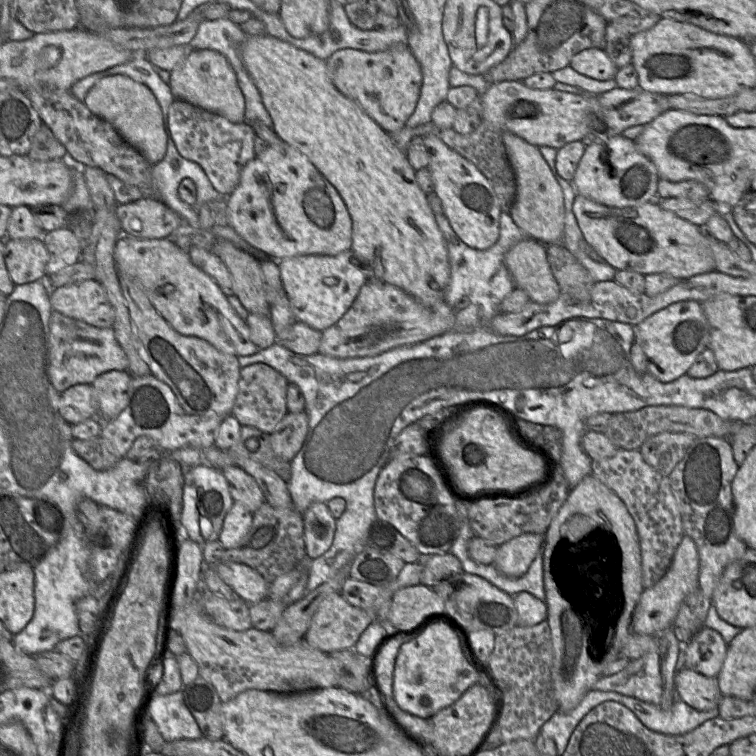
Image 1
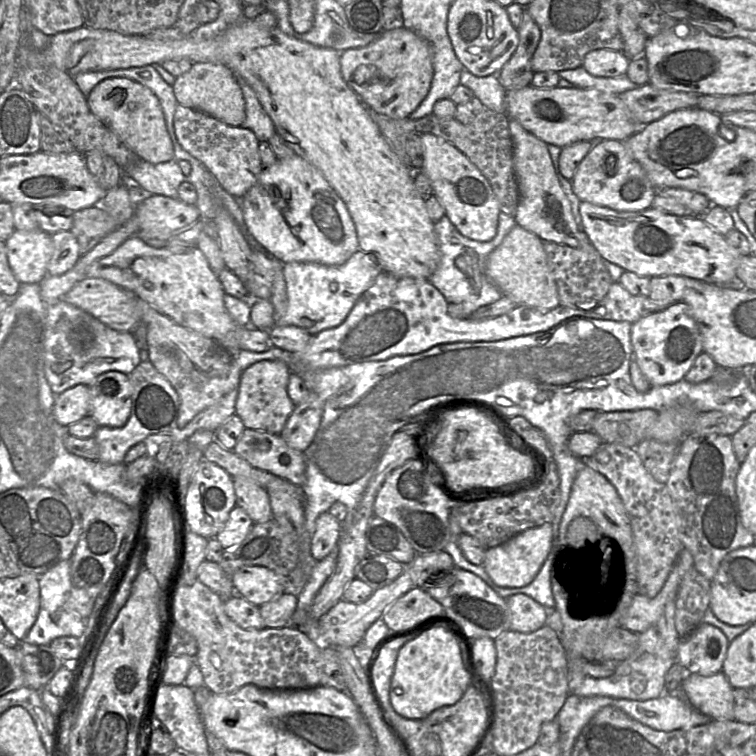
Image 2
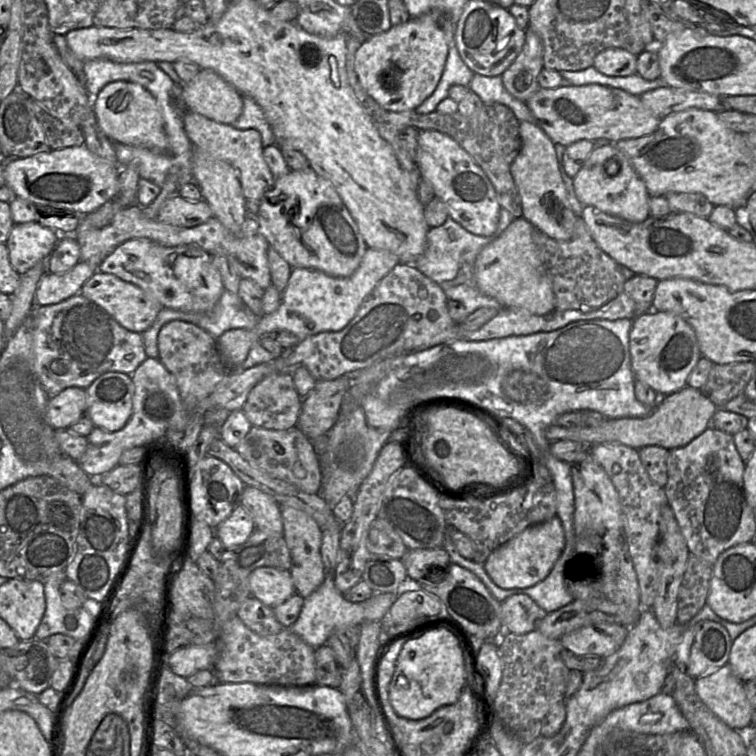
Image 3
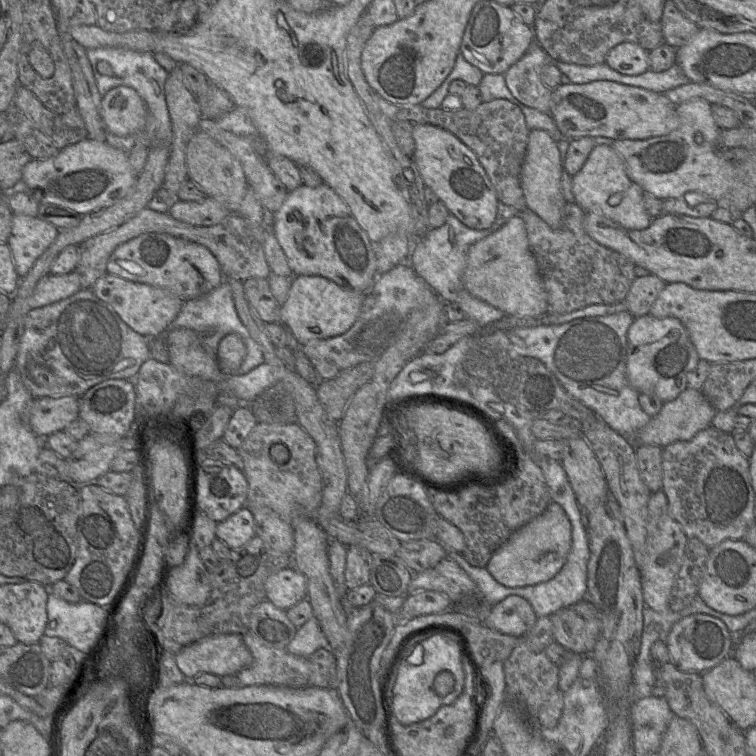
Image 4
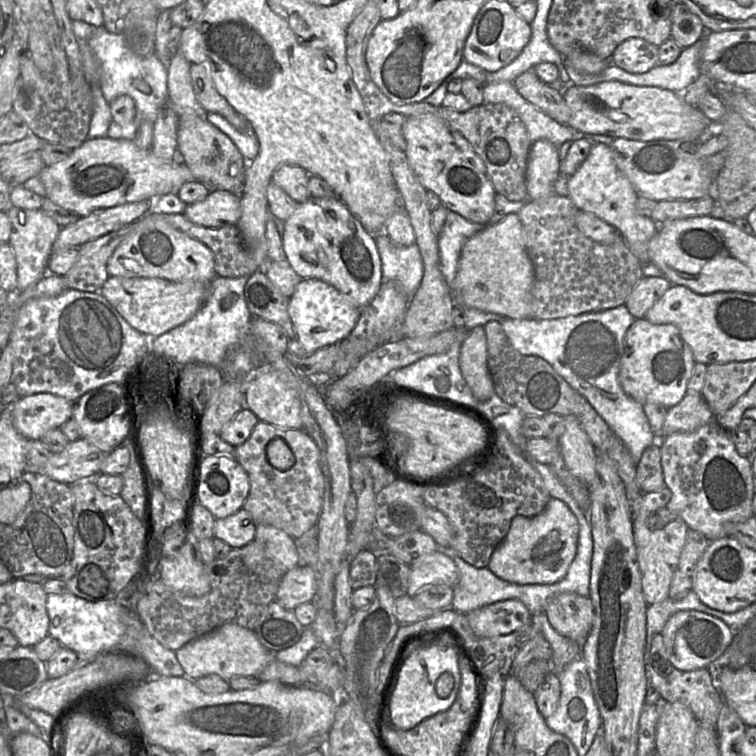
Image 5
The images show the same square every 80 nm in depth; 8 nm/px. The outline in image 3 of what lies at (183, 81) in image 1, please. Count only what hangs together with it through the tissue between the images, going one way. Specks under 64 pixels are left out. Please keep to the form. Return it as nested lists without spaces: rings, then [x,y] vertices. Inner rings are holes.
[[[200,69],[192,80],[181,86],[187,110],[229,125],[242,113],[242,94],[211,69]]]

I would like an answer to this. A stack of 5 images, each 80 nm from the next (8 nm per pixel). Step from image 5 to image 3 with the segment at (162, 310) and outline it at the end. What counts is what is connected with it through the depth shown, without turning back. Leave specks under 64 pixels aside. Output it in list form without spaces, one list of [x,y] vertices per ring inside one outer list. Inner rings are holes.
[[[97,271],[84,283],[80,294],[102,307],[125,329],[140,334],[153,324],[162,309],[162,306],[152,296],[138,286],[126,282],[116,275],[100,271]]]

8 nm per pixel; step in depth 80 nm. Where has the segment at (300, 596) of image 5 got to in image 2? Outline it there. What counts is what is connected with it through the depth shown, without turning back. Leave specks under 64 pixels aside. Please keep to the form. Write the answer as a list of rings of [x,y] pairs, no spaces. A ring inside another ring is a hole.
[[[243,566],[230,579],[235,591],[257,606],[286,591],[285,578],[262,566]]]

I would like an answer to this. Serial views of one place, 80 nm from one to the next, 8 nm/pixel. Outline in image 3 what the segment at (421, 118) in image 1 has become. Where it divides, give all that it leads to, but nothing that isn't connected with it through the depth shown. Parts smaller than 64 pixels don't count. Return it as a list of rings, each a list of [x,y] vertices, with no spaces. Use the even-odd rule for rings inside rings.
[[[453,42],[449,45],[446,64],[434,92],[414,110],[419,114],[428,114],[436,111],[437,105],[449,97],[449,90],[453,85],[468,86],[474,72],[464,63],[459,51]]]

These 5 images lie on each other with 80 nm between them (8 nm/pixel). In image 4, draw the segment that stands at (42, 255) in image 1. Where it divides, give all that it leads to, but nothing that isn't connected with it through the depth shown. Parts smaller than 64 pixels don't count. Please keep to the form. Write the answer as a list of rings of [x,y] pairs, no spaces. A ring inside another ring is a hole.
[[[13,213],[8,238],[17,273],[24,277],[37,259],[57,238],[60,230],[38,216]]]

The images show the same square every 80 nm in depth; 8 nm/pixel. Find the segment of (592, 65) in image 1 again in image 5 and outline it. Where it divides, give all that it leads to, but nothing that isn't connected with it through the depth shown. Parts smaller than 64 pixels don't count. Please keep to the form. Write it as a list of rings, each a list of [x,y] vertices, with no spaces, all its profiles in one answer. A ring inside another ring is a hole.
[[[629,38],[616,47],[609,62],[629,73],[645,73],[659,64],[658,47],[642,38]]]

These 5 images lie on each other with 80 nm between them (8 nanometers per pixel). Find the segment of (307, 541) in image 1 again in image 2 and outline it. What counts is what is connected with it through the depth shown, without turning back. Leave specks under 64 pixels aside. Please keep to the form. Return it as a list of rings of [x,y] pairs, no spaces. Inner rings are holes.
[[[329,511],[318,516],[311,538],[311,554],[316,561],[325,558],[337,545],[341,526],[342,523]]]

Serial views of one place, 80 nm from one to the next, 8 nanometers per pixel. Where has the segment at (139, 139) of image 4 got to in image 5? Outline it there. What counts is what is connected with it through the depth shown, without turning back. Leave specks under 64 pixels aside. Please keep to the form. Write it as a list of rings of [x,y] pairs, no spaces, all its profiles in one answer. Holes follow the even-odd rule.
[[[104,26],[96,27],[88,44],[99,65],[99,86],[105,100],[111,103],[120,95],[129,95],[136,105],[133,122],[119,125],[112,121],[107,136],[112,139],[134,140],[142,120],[156,121],[160,108],[167,101],[167,66],[156,55],[141,57],[133,53],[126,45],[123,33],[112,33]]]

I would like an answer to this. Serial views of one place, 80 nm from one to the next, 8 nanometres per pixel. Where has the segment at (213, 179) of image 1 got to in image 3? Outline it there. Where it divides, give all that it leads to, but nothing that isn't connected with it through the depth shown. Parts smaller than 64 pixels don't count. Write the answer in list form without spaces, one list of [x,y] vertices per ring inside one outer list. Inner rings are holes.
[[[190,110],[184,112],[182,120],[184,131],[194,149],[203,150],[234,167],[247,203],[247,214],[255,217],[260,200],[265,192],[273,187],[276,179],[263,159],[260,133],[255,129],[238,130],[229,124],[213,121]]]

